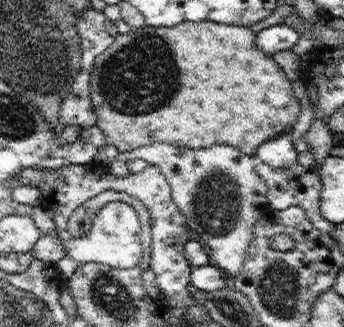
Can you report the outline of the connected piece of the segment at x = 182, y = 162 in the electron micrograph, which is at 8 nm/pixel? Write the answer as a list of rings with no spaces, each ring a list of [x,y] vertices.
[[[167,142],[136,148],[132,156],[161,170],[170,185],[172,202],[179,208],[192,235],[206,248],[209,263],[228,279],[237,276],[253,241],[253,226],[269,210],[266,185],[255,175],[257,158],[227,144],[195,150]]]

